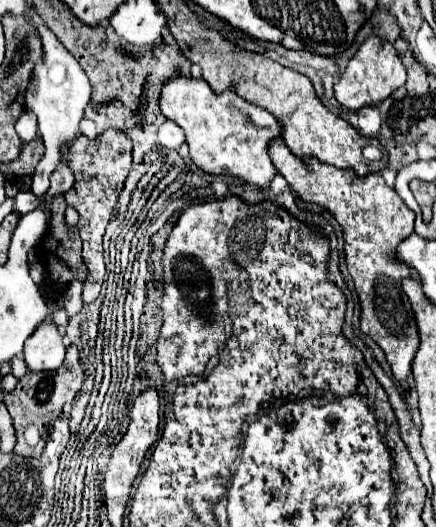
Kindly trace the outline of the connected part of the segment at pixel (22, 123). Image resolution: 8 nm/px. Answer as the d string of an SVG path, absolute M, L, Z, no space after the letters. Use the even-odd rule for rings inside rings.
M24 110L24 114L18 118L16 122L16 132L22 140L34 140L34 136L38 136L38 128L36 128L36 118L34 112Z

